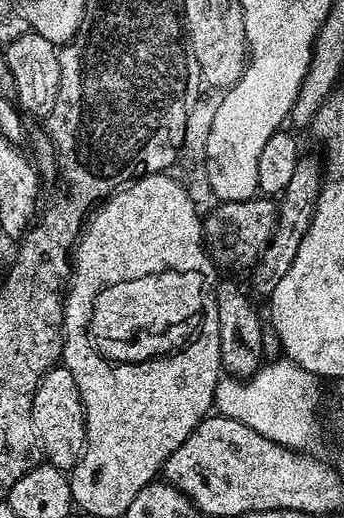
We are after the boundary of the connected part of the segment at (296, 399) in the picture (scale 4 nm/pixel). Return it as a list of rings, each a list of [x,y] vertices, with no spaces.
[[[286,357],[264,362],[255,374],[247,379],[220,378],[215,390],[214,410],[218,414],[239,419],[249,429],[261,433],[269,441],[303,453],[319,435],[319,419],[315,416],[315,394],[321,386],[313,373],[301,369]]]

